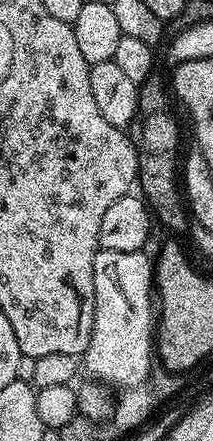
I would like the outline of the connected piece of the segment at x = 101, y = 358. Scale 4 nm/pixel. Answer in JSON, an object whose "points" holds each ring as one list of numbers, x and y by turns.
{"points":[[99,250,94,258,94,268,92,269,92,281,94,282,94,316,92,317,92,337,88,341,88,349,84,356,84,369,95,375,99,384,107,388,113,387,136,387,149,378,152,371,152,315,150,319,150,299,152,303,152,284,156,279,156,271,152,266,152,259,146,256,145,250,133,251,132,253,116,253,115,251]]}

